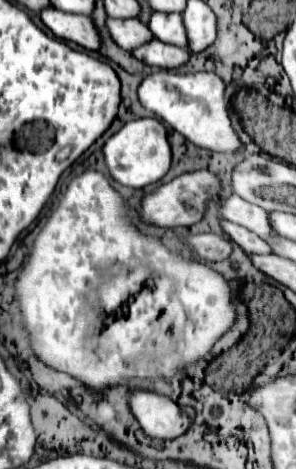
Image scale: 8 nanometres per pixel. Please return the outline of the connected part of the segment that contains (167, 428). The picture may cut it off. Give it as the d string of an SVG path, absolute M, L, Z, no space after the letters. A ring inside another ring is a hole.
M132 390L128 404L142 430L152 438L176 438L190 428L190 418L164 394L152 390Z

